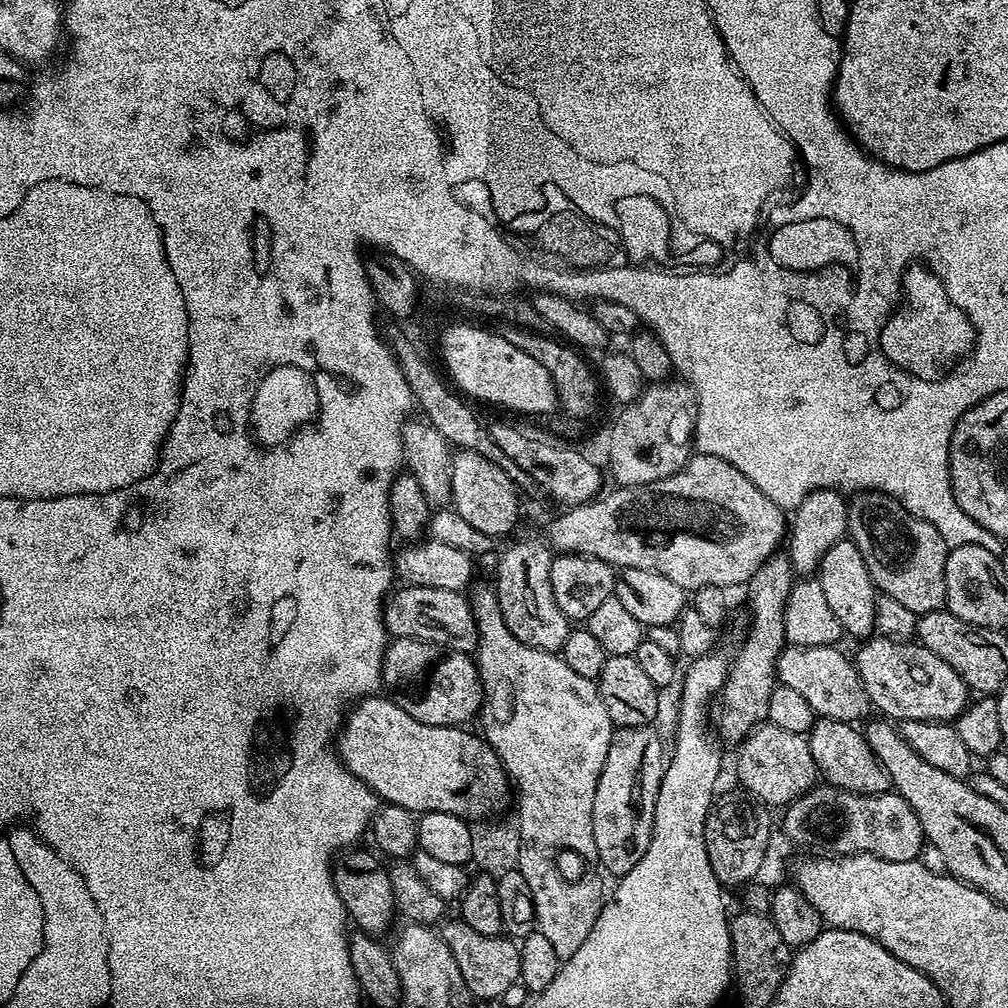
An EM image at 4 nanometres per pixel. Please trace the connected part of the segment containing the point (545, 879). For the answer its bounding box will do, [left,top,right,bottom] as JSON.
[518,864,605,962]

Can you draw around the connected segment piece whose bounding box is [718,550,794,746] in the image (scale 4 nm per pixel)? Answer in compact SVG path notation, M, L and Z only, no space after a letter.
M777 551L776 555L770 557L752 575L752 579L746 585L748 591L748 608L752 611L752 625L748 628L748 637L744 640L744 645L740 648L740 653L734 656L731 661L728 677L724 679L724 686L720 689L718 704L720 703L720 724L718 720L718 735L721 741L728 740L733 746L739 745L745 740L752 729L758 724L765 723L768 714L768 703L770 694L775 690L778 683L776 679L776 659L779 658L781 650L786 646L784 639L784 607L786 598L790 594L794 583L794 573L792 563L787 551Z

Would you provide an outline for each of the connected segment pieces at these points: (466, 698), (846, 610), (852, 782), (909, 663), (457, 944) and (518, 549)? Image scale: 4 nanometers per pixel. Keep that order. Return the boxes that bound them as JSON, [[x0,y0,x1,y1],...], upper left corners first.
[[394,654,484,726],[818,538,878,638],[807,718,890,796],[854,636,970,721],[439,920,520,1000],[494,539,570,652]]

